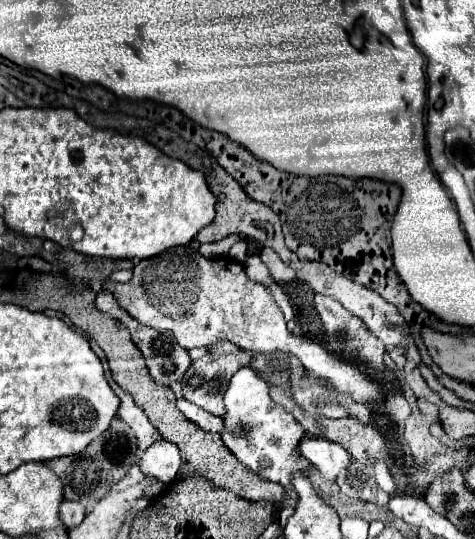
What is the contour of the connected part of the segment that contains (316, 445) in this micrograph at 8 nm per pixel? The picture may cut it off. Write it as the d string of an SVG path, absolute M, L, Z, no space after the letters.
M304 437L298 443L298 451L304 459L308 459L320 473L322 477L326 477L328 481L336 481L338 473L344 471L350 465L350 455L348 451L338 445L332 443L328 439L320 439L320 437Z

